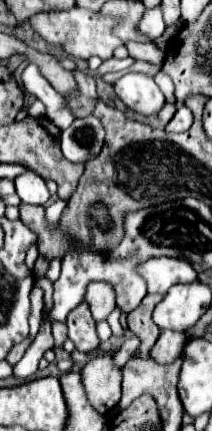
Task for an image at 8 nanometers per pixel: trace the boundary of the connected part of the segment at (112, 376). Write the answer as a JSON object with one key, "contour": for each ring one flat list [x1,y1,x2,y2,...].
{"contour":[[99,356,89,360,81,370,81,380,97,412,107,414,117,406,121,398,121,370,113,366,111,358]]}

